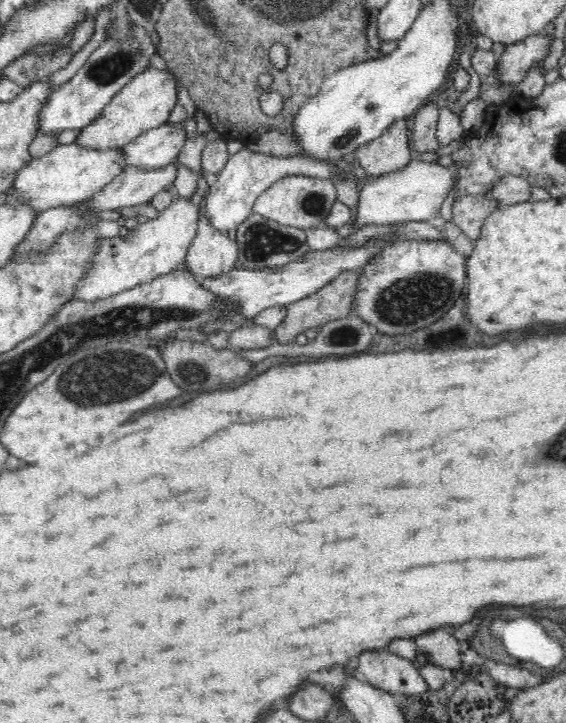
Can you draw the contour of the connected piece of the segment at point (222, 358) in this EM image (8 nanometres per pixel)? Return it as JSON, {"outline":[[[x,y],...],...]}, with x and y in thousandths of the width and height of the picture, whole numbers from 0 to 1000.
{"outline":[[[309,469],[281,477],[286,497],[293,502],[293,515],[323,541],[350,544],[353,539],[378,539],[385,534],[401,534],[415,523],[435,520],[445,512],[447,502],[424,494],[417,483],[399,480],[382,483],[369,473],[322,472]]]}

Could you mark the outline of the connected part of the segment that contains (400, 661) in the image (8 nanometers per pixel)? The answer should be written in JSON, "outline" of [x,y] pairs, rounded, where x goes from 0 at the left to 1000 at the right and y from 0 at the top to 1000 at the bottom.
{"outline":[[[684,896],[647,900],[633,907],[633,918],[624,924],[633,936],[647,945],[684,959],[746,960],[760,954],[739,924],[724,911],[698,906]]]}

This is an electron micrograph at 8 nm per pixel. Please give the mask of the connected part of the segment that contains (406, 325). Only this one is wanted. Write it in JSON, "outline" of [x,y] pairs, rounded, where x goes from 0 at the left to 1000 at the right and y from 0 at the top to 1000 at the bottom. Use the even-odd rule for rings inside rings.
{"outline":[[[707,332],[678,339],[666,353],[631,373],[634,400],[620,434],[643,441],[668,461],[703,465],[760,451],[774,445],[816,409],[818,371],[825,355],[811,351],[792,332]]]}

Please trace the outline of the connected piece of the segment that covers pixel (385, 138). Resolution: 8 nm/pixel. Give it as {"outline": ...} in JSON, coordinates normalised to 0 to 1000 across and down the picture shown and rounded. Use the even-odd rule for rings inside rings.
{"outline":[[[717,166],[693,169],[673,187],[625,207],[627,219],[652,248],[714,232],[728,216]]]}

